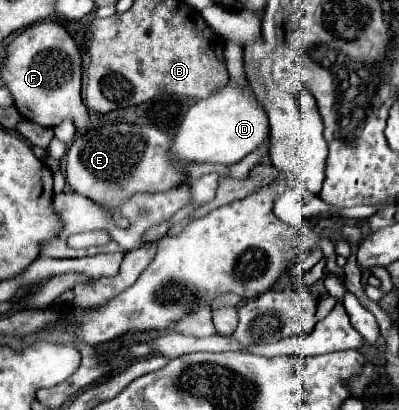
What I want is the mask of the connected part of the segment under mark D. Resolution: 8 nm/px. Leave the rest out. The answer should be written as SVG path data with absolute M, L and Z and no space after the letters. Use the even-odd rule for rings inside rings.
M231 41L225 43L225 59L227 69L231 73L229 83L223 89L191 105L179 125L171 149L173 155L181 161L233 165L267 141L269 135L267 109L263 107L263 103L259 103L255 93L247 89L247 81L243 69L237 67L237 51Z

